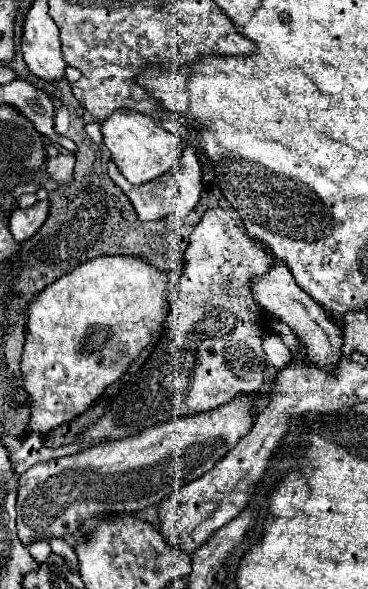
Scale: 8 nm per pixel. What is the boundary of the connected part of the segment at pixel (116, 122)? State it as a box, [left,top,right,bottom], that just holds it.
[102,108,184,186]

